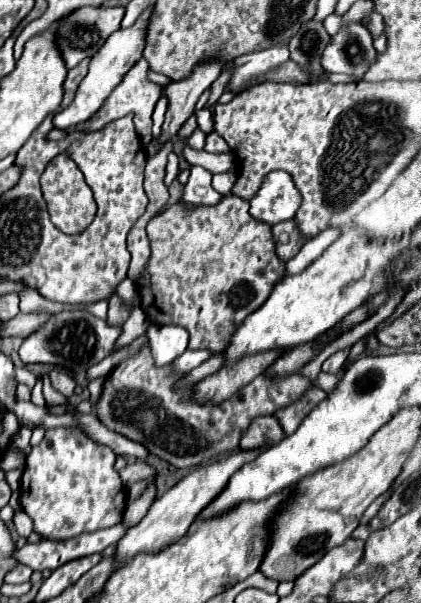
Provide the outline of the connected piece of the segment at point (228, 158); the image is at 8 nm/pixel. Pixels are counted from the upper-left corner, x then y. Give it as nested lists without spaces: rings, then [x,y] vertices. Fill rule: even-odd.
[[[186,147],[182,151],[184,159],[190,163],[190,165],[200,165],[204,169],[208,169],[210,173],[226,173],[230,169],[236,167],[236,159],[234,159],[234,153],[208,153],[208,151],[194,151],[190,147]]]

